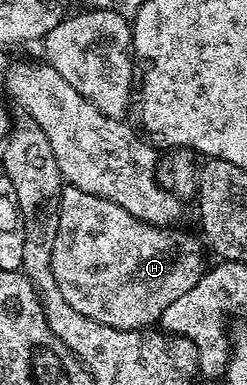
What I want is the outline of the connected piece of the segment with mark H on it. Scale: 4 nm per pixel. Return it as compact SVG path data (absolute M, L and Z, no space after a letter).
M63 186L60 229L56 229L56 249L52 249L52 273L56 273L56 285L64 301L76 313L84 313L84 317L112 329L153 328L164 309L176 297L188 293L208 267L199 236L178 229L174 225L158 227L145 223L104 197Z

